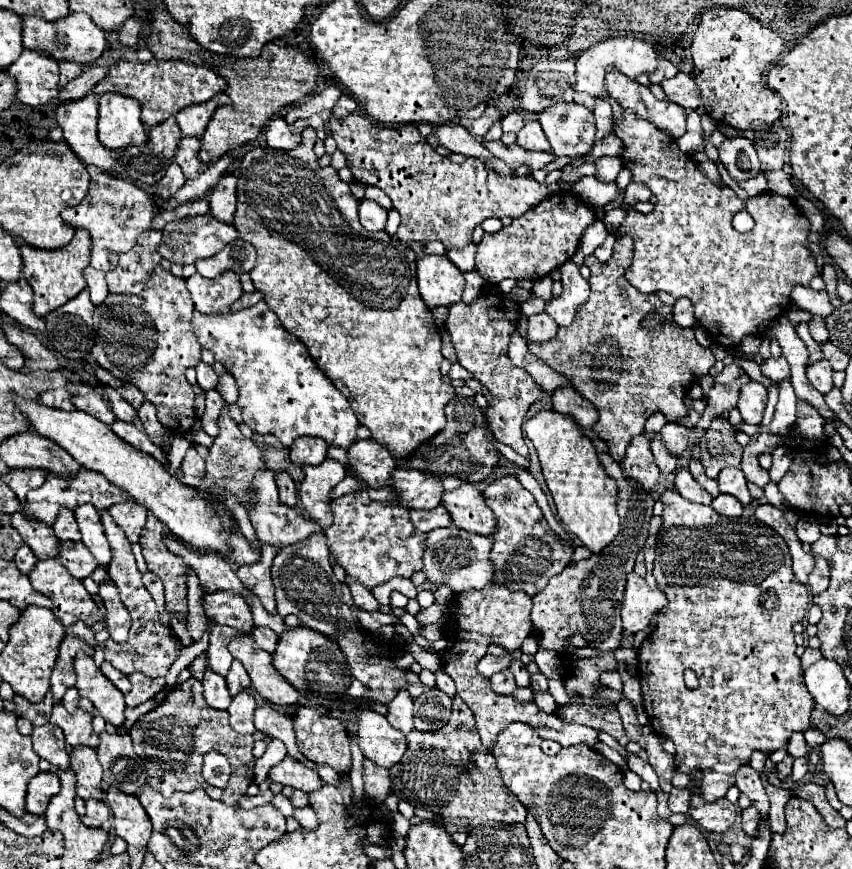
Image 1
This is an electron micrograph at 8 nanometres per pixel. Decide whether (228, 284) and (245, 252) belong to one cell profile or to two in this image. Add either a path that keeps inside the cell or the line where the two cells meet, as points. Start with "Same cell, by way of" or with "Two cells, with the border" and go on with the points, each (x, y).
Two cells, with the border (197, 273), (204, 276), (204, 278), (209, 279), (217, 278), (218, 276), (220, 276), (220, 274), (223, 274), (228, 270), (239, 273)

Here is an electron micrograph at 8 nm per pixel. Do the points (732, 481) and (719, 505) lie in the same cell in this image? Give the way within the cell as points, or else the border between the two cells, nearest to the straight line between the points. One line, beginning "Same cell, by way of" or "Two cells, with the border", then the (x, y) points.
Two cells, with the border (721, 493), (731, 494), (733, 497), (736, 497), (737, 501), (740, 501), (743, 507)

